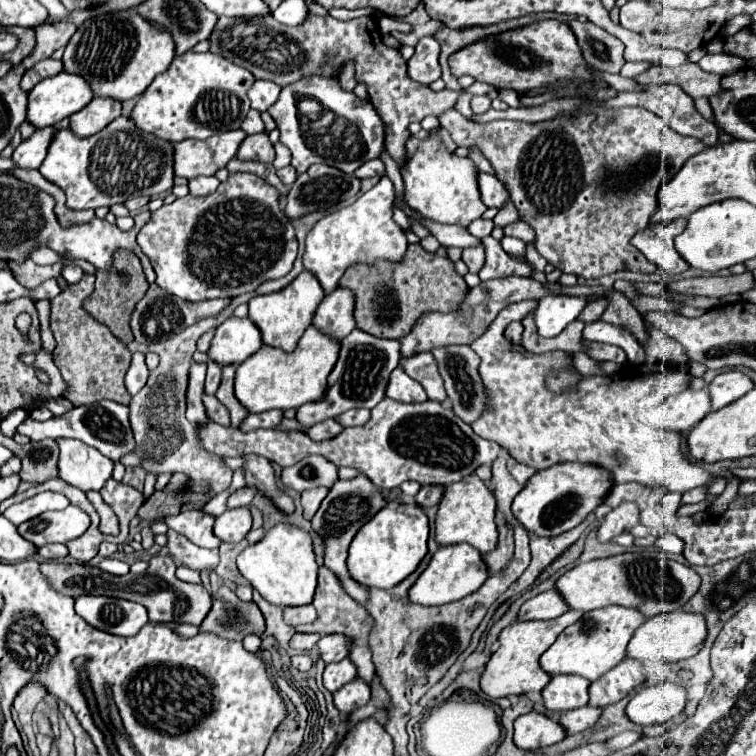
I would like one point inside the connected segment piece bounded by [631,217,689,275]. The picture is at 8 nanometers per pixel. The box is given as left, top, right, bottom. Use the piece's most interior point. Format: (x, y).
(656, 242)

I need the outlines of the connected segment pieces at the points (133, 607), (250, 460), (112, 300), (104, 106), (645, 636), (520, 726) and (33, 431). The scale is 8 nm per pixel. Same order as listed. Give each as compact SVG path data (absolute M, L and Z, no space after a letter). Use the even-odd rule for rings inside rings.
M81 595L75 599L75 611L91 627L121 637L135 635L149 621L143 605L113 597Z
M247 455L245 457L245 479L247 479L247 487L257 489L261 495L265 495L279 511L291 515L295 511L293 499L283 493L283 489L277 485L275 479L275 471L271 467L271 463L265 457L257 457L257 455Z
M119 249L115 251L113 255L113 267L109 271L101 271L97 269L95 273L97 281L95 281L95 291L85 299L83 303L83 309L95 317L99 323L107 325L111 329L111 333L121 341L121 343L131 343L133 337L129 335L129 315L135 307L135 303L145 295L149 283L145 281L145 275L143 275L143 268L139 259L135 257L135 253L127 251L127 249ZM121 271L129 275L129 285L125 283L125 277L121 277Z
M93 97L93 103L85 107L85 111L79 111L77 115L69 117L69 129L75 135L89 137L99 133L103 127L107 127L113 119L121 115L121 101L111 97Z
M673 611L673 613L661 613L657 617L649 617L631 637L627 645L627 657L633 659L661 659L661 661L681 661L687 657L693 657L701 651L703 641L707 637L707 625L705 617L701 613L689 613L689 611Z
M531 711L515 719L515 743L521 749L547 747L559 743L561 739L565 739L563 725L543 713Z
M97 401L97 403L85 405L85 407L73 407L71 411L63 413L59 417L51 417L49 421L35 421L35 419L27 417L17 428L17 433L27 435L31 441L59 439L59 437L79 439L85 445L97 449L101 455L109 457L113 463L117 463L123 455L127 455L135 449L133 431L129 425L129 409L125 405L113 403L113 401Z

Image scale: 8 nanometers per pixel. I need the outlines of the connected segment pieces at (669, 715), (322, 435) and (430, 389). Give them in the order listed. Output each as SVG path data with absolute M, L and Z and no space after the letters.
M665 681L641 689L627 703L627 717L637 725L665 723L683 711L685 701L687 701L685 687Z
M325 419L325 421L309 427L307 435L309 435L313 441L325 441L325 439L337 437L337 433L339 433L341 429L343 429L343 427L341 427L335 419Z
M413 355L413 359L401 359L401 367L407 371L409 377L419 381L423 389L427 391L429 399L443 403L447 399L443 379L437 371L437 361L435 357L429 355Z

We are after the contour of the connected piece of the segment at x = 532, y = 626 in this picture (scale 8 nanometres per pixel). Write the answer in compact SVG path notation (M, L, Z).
M567 611L565 615L553 619L553 621L517 621L509 627L505 627L499 633L499 649L491 655L483 675L481 675L481 689L489 697L509 697L509 695L523 695L529 691L543 691L543 687L549 683L551 675L541 671L539 657L547 651L547 647L557 639L557 635L573 625L583 611Z

